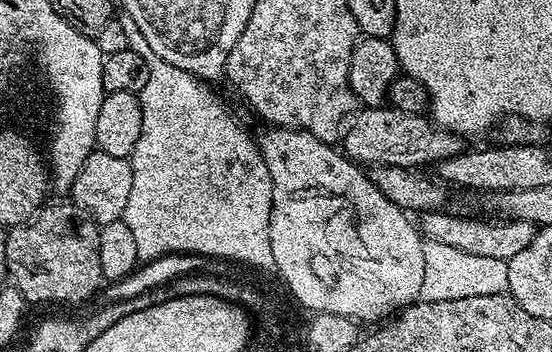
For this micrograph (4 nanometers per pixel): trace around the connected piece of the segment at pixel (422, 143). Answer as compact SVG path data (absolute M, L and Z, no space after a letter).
M391 105L357 110L343 132L343 143L343 154L353 163L357 165L369 163L369 168L372 169L378 167L420 169L423 168L423 163L429 165L441 163L443 159L460 154L466 147L465 140L461 136L447 131L445 127L439 127L427 114L406 113Z

